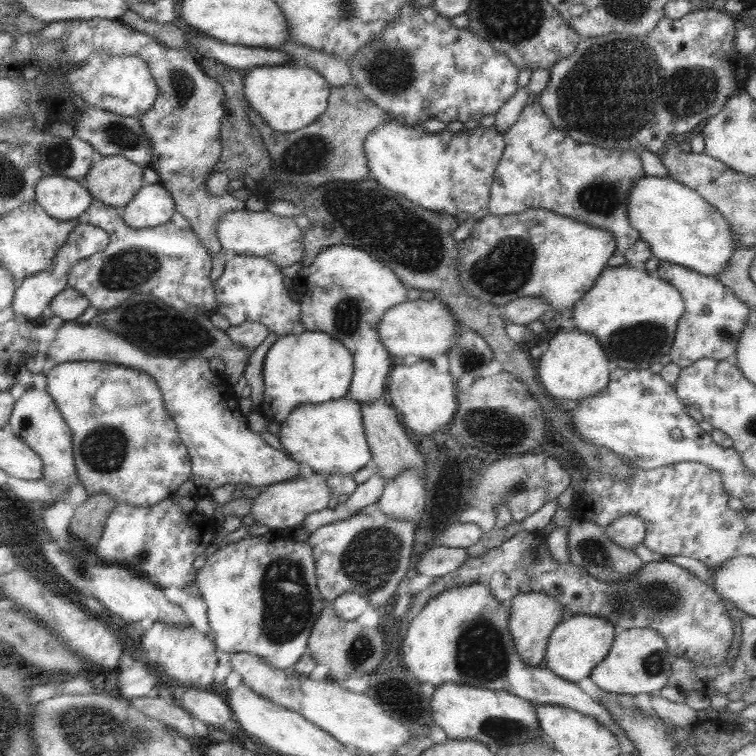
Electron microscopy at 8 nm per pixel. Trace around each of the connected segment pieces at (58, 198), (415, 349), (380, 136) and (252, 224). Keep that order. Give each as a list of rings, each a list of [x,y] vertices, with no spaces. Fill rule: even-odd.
[[[64,176],[43,177],[35,186],[35,201],[56,220],[78,218],[93,199],[80,182]]]
[[[413,300],[404,301],[396,306],[382,318],[377,324],[378,336],[384,348],[394,356],[418,356],[422,360],[433,360],[438,354],[445,352],[453,345],[459,325],[454,315],[446,309],[441,300]]]
[[[391,121],[388,124],[381,124],[378,128],[375,128],[367,137],[364,143],[365,155],[368,161],[368,170],[370,178],[376,180],[378,184],[382,184],[384,188],[408,198],[410,202],[426,208],[426,210],[434,210],[434,212],[446,213],[449,215],[456,216],[459,212],[466,212],[468,214],[470,221],[479,221],[489,214],[488,203],[489,203],[489,190],[491,184],[494,181],[494,172],[499,160],[501,159],[503,150],[505,149],[506,143],[503,139],[503,133],[499,133],[495,125],[491,127],[475,127],[473,130],[467,130],[464,128],[460,132],[438,132],[438,134],[426,132],[426,129],[422,124],[406,125],[402,122]]]
[[[246,209],[225,212],[215,224],[220,246],[230,255],[246,255],[267,258],[282,268],[300,262],[303,255],[303,229],[290,217],[282,217],[270,211],[250,212]]]

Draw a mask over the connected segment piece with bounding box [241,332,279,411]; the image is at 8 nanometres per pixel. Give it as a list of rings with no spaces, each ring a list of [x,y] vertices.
[[[269,332],[266,340],[258,346],[249,356],[248,365],[243,373],[241,385],[248,385],[251,388],[250,399],[252,408],[257,411],[261,405],[264,393],[263,360],[268,349],[279,337],[274,332]]]

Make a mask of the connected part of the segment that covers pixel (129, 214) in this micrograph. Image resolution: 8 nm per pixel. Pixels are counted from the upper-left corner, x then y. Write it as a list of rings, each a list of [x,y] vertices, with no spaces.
[[[144,184],[123,207],[123,221],[130,228],[155,228],[166,224],[175,213],[172,195],[163,185]]]

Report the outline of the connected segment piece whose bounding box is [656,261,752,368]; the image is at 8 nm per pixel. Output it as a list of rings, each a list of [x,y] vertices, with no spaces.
[[[668,261],[660,263],[656,276],[679,290],[684,301],[684,314],[677,322],[669,352],[670,362],[680,368],[690,366],[700,359],[736,362],[738,339],[746,328],[751,308],[734,296],[715,276],[706,276]]]

